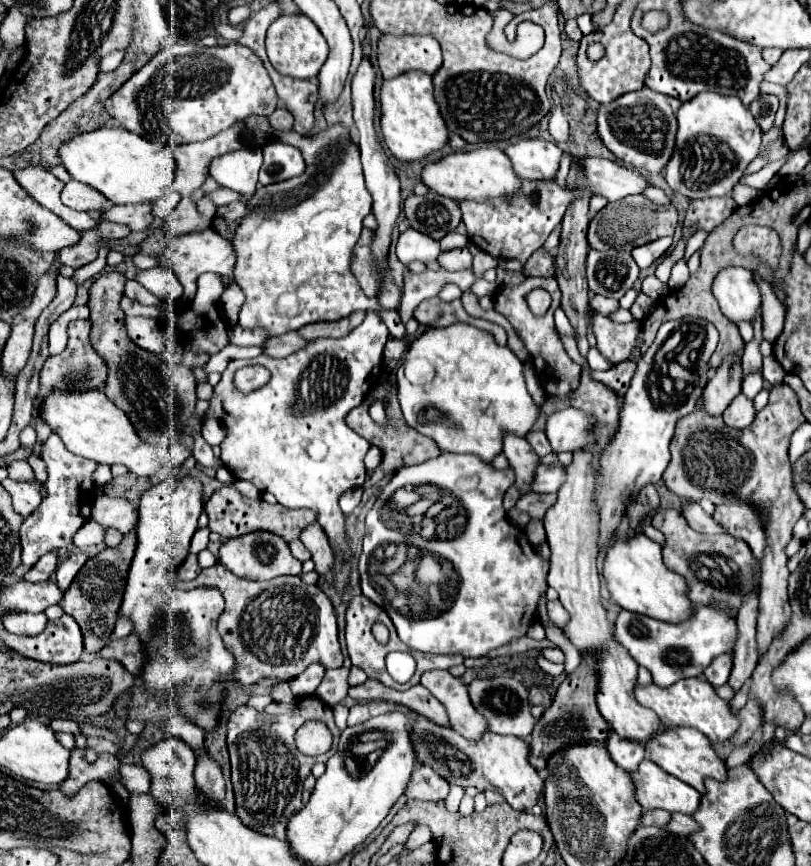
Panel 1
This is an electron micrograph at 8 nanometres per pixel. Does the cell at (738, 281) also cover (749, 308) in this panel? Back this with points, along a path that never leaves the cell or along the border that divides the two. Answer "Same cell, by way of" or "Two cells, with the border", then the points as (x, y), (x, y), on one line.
Same cell, by way of (747, 295)

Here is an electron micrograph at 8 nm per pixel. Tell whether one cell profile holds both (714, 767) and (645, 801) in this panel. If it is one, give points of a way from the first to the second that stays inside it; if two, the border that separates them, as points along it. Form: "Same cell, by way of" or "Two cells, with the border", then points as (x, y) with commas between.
Two cells, with the border (646, 758), (659, 765), (667, 773), (677, 777), (677, 779), (688, 783), (702, 794)

